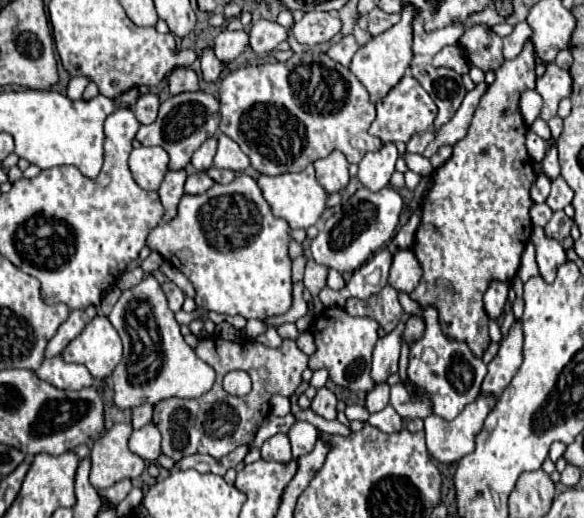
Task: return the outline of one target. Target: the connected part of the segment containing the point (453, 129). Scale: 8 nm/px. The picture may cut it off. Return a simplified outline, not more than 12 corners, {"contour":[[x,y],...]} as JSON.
{"contour":[[486,82],[466,94],[454,118],[436,132],[424,150],[430,158],[440,146],[464,140]]}

